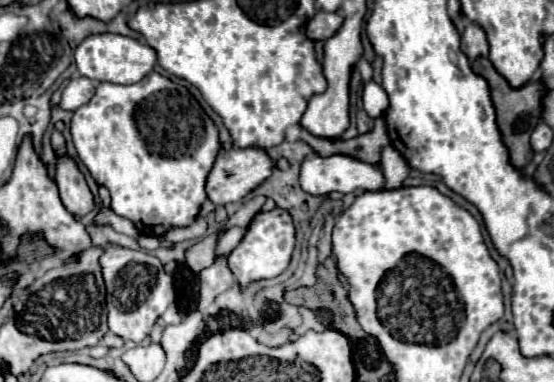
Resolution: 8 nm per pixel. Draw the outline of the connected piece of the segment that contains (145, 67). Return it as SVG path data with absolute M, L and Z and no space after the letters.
M100 33L86 37L74 51L78 71L94 81L108 81L108 83L138 83L144 75L148 75L156 63L156 51L148 45L138 43L132 37L114 35L114 33Z

